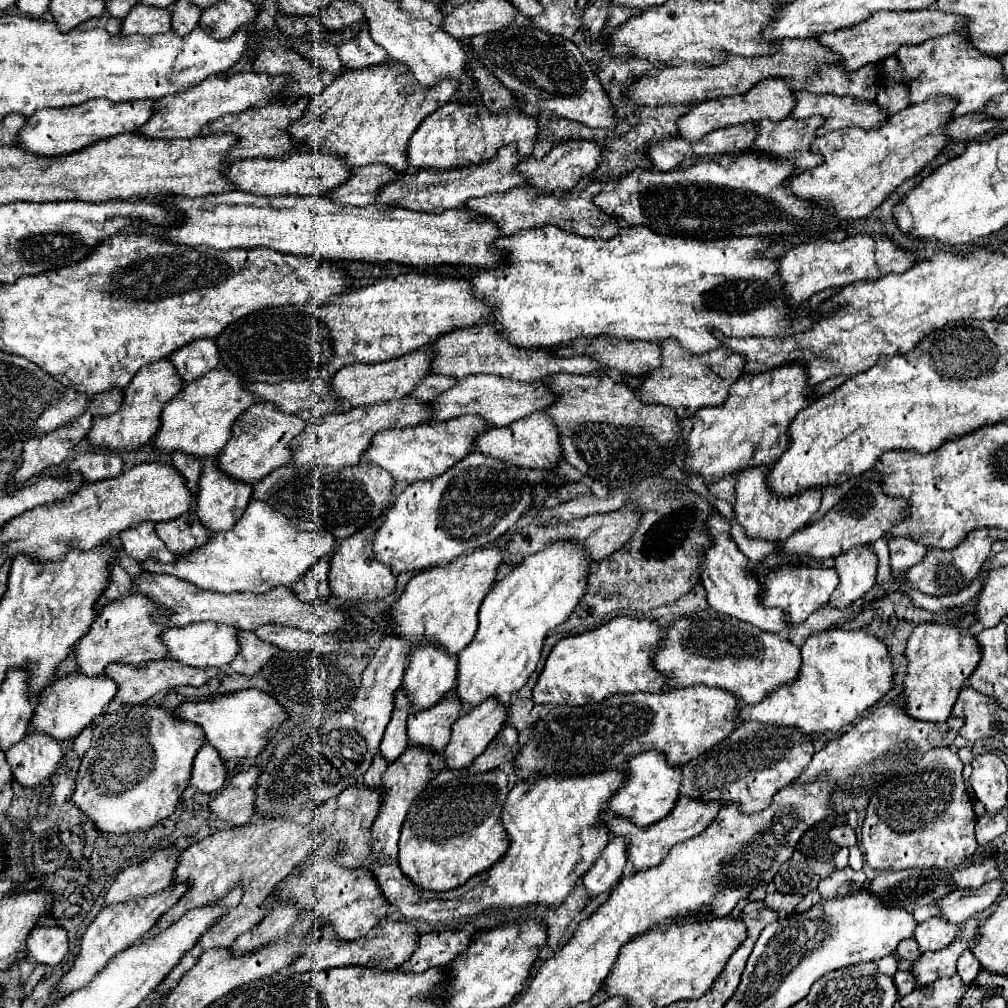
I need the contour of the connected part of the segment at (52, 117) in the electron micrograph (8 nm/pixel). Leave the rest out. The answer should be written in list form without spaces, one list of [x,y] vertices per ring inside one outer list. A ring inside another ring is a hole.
[[[93,99],[87,101],[85,105],[75,105],[69,109],[41,109],[27,119],[25,127],[19,133],[19,145],[37,155],[49,155],[49,157],[69,155],[97,141],[141,129],[155,113],[153,105],[155,105],[153,99],[139,99],[139,101],[125,101],[125,103]]]

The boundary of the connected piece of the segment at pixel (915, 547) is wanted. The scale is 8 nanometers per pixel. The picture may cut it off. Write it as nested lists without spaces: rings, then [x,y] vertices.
[[[891,537],[888,546],[893,573],[909,569],[911,565],[919,563],[927,553],[925,545],[919,545],[917,541],[907,539],[907,537]]]

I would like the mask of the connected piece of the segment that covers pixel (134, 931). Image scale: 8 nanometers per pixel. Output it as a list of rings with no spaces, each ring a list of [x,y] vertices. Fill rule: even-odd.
[[[171,883],[163,891],[151,895],[151,897],[137,897],[133,901],[127,901],[125,905],[117,903],[117,905],[109,905],[109,907],[101,909],[101,913],[95,917],[95,921],[85,929],[85,933],[81,937],[81,951],[75,959],[75,965],[57,985],[53,1001],[57,1001],[59,997],[65,997],[67,993],[73,993],[73,991],[85,987],[93,979],[93,975],[97,971],[101,971],[105,967],[105,963],[115,953],[119,953],[121,949],[127,949],[129,945],[137,943],[139,937],[145,937],[151,931],[151,927],[157,923],[157,919],[183,897],[185,889],[189,889],[187,883]]]

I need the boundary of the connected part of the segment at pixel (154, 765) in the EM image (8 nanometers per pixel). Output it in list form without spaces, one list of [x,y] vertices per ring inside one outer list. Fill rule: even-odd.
[[[121,705],[115,713],[101,715],[93,721],[93,739],[91,747],[81,759],[79,775],[77,775],[77,789],[73,793],[73,801],[89,815],[89,819],[101,829],[109,833],[133,833],[133,831],[145,831],[159,823],[161,819],[169,817],[177,803],[181,793],[189,787],[193,759],[201,745],[205,745],[205,733],[199,729],[199,725],[183,721],[175,715],[175,711],[159,707],[159,705]],[[135,731],[135,741],[125,741],[125,735]]]

